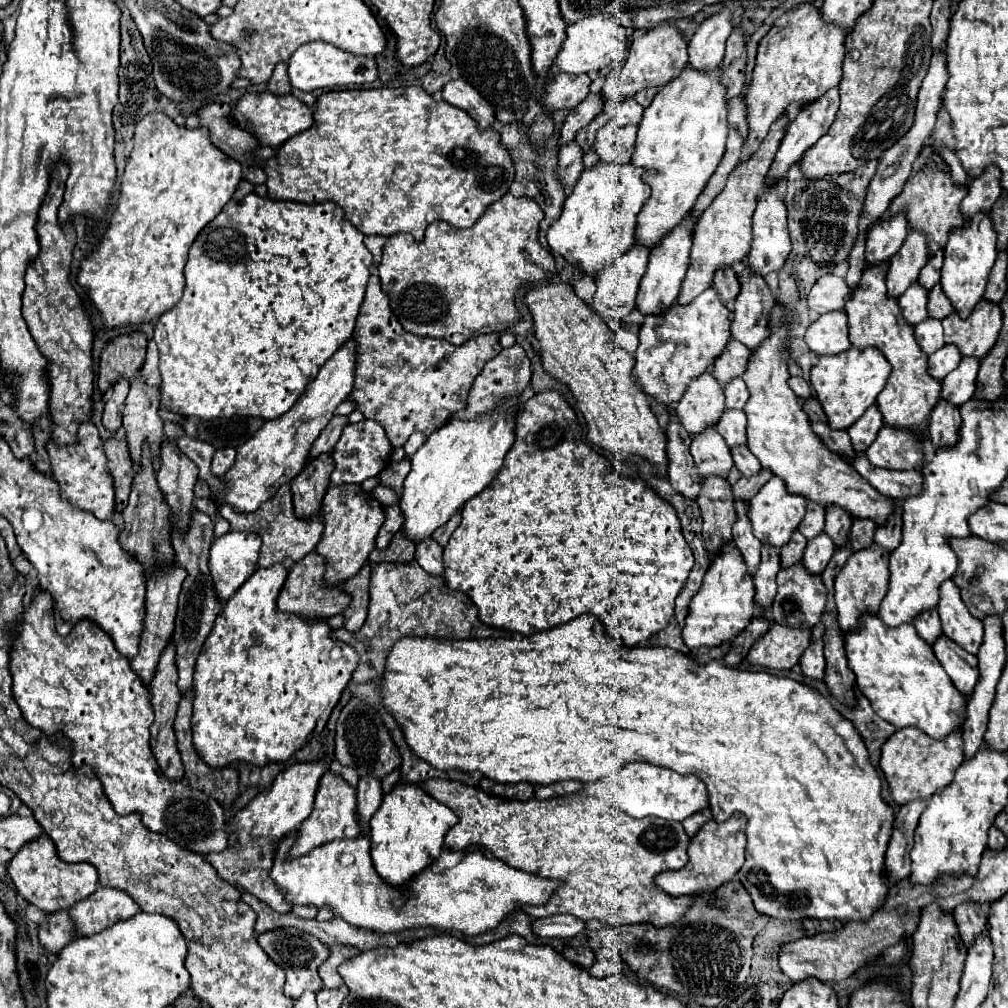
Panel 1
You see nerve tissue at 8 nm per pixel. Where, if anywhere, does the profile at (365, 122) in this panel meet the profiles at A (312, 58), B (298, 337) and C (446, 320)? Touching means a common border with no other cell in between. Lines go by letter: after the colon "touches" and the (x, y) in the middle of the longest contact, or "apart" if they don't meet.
A: touches (337, 89)
B: touches (321, 202)
C: touches (446, 222)

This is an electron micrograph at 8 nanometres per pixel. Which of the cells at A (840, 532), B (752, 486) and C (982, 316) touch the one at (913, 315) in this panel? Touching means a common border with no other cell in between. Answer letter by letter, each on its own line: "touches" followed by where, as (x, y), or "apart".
A: apart
B: apart
C: apart

